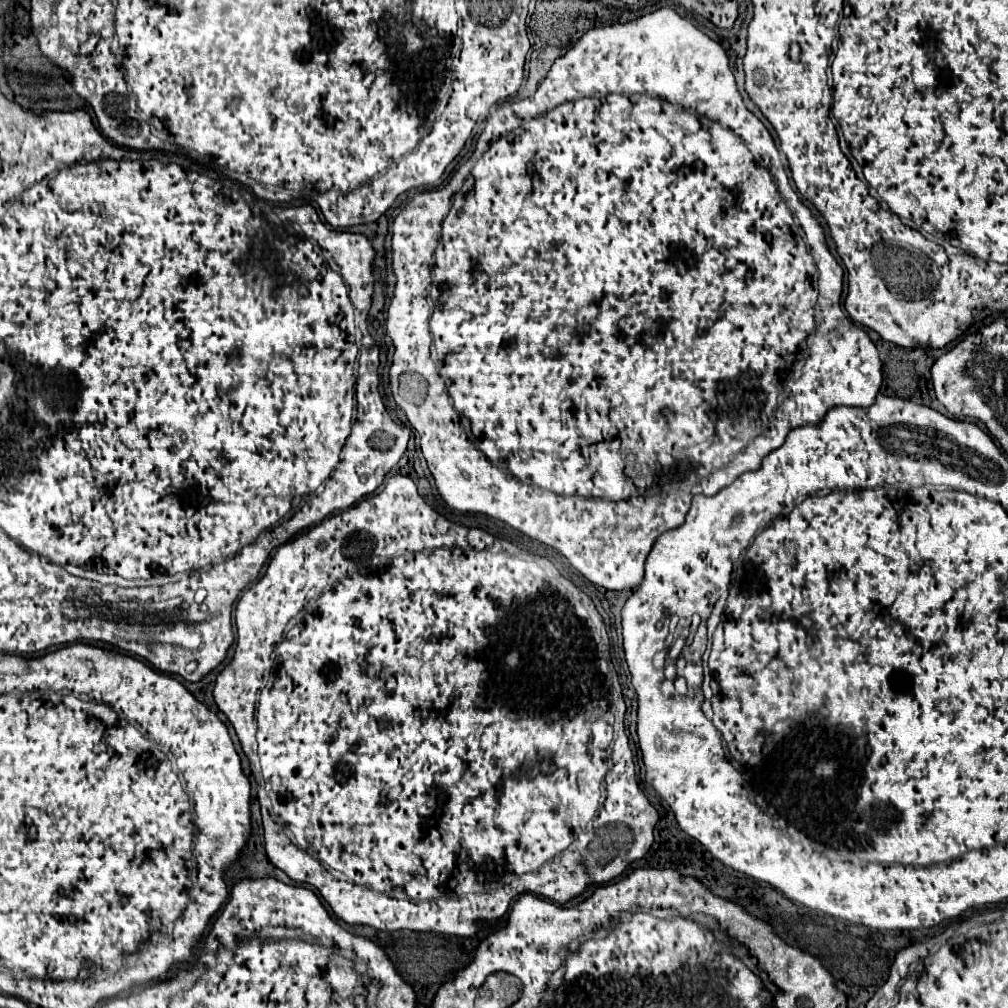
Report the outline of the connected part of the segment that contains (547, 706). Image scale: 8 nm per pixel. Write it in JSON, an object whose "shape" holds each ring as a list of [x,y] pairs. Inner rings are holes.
{"shape":[[[392,475],[392,477],[390,477],[390,479],[388,479],[388,481],[386,481],[386,483],[384,483],[384,485],[382,485],[382,489],[380,489],[380,493],[376,493],[376,495],[370,495],[370,497],[366,497],[366,499],[362,499],[362,501],[360,501],[360,503],[356,503],[356,505],[352,505],[352,507],[348,507],[348,509],[344,509],[344,511],[340,511],[340,513],[336,513],[336,515],[332,515],[332,517],[326,517],[326,519],[324,519],[324,521],[322,521],[322,523],[318,523],[318,525],[314,525],[314,527],[312,527],[312,529],[308,529],[308,531],[302,531],[302,533],[298,533],[298,535],[296,535],[296,537],[294,537],[294,539],[292,539],[292,541],[288,541],[288,543],[286,543],[286,545],[282,545],[282,547],[280,547],[280,549],[278,549],[278,551],[276,551],[276,555],[274,555],[274,557],[272,557],[272,561],[270,561],[270,565],[268,565],[268,569],[266,569],[266,573],[264,573],[264,577],[262,577],[262,579],[258,579],[258,581],[256,581],[256,583],[254,583],[254,585],[252,585],[252,587],[250,587],[250,589],[248,589],[248,591],[246,591],[246,593],[244,593],[244,595],[242,595],[242,599],[240,599],[240,601],[238,601],[238,605],[236,605],[236,613],[234,613],[234,619],[236,619],[236,627],[238,627],[238,645],[236,645],[236,653],[234,653],[234,659],[232,659],[232,663],[230,663],[230,665],[228,665],[228,667],[226,667],[226,669],[224,669],[224,671],[222,671],[222,673],[220,673],[220,675],[218,675],[218,679],[216,679],[216,681],[215,681],[215,685],[214,685],[214,689],[213,689],[213,696],[214,696],[214,701],[216,701],[216,705],[218,705],[218,709],[220,709],[220,711],[222,711],[222,713],[224,713],[224,715],[226,715],[226,717],[228,717],[228,721],[230,721],[230,723],[232,723],[232,727],[234,727],[234,731],[236,731],[236,735],[238,735],[238,739],[240,739],[240,743],[242,743],[242,749],[244,749],[244,753],[246,753],[246,755],[248,755],[248,759],[250,759],[250,763],[252,763],[252,767],[256,767],[256,769],[258,769],[258,757],[260,757],[260,767],[262,767],[262,777],[264,777],[264,781],[266,781],[266,793],[268,793],[268,797],[270,797],[270,801],[272,801],[272,811],[274,811],[274,815],[276,815],[276,823],[278,823],[278,827],[276,827],[276,823],[270,823],[270,821],[268,821],[268,819],[266,819],[266,831],[264,831],[264,841],[266,841],[266,853],[268,853],[268,859],[270,859],[270,861],[272,861],[272,863],[274,863],[274,865],[276,865],[276,867],[278,867],[278,869],[282,869],[282,871],[284,871],[284,873],[286,873],[286,875],[288,875],[288,877],[290,877],[290,879],[292,879],[292,881],[296,881],[296,883],[308,883],[308,885],[312,885],[312,887],[314,887],[314,889],[316,889],[316,891],[318,891],[318,893],[320,893],[320,895],[322,895],[322,897],[324,897],[324,901],[326,901],[326,903],[328,903],[328,905],[332,905],[332,911],[334,911],[334,915],[336,915],[336,917],[338,917],[338,919],[342,919],[342,921],[344,921],[344,923],[348,923],[348,925],[368,925],[368,927],[374,927],[374,929],[378,929],[378,931],[398,931],[398,929],[410,929],[410,931],[434,931],[434,933],[444,933],[444,935],[456,935],[456,937],[472,937],[472,935],[476,935],[476,933],[478,933],[478,931],[480,931],[480,929],[492,929],[492,927],[494,927],[494,925],[498,925],[498,923],[500,923],[500,921],[502,921],[502,917],[504,917],[504,915],[506,915],[506,913],[508,913],[508,909],[510,909],[510,903],[512,903],[512,901],[514,901],[514,899],[516,899],[516,897],[520,897],[520,895],[524,895],[524,893],[532,893],[532,895],[540,895],[540,897],[546,897],[546,899],[550,899],[550,901],[554,901],[554,903],[558,903],[558,905],[564,905],[564,903],[568,903],[568,901],[570,901],[570,899],[574,899],[574,897],[578,897],[578,895],[582,895],[582,893],[584,893],[584,891],[586,891],[586,889],[588,889],[588,885],[604,885],[604,883],[608,883],[608,881],[612,881],[612,879],[614,879],[614,877],[618,877],[618,875],[622,875],[622,871],[624,871],[624,869],[626,869],[626,867],[628,867],[628,865],[630,865],[630,863],[632,863],[632,861],[636,861],[636,859],[642,859],[642,857],[644,857],[644,855],[646,855],[646,853],[648,853],[648,849],[650,849],[650,845],[652,845],[652,841],[654,841],[654,835],[652,835],[652,833],[654,833],[654,825],[656,825],[656,821],[658,821],[658,811],[656,811],[656,809],[654,809],[654,807],[652,807],[652,803],[650,803],[650,801],[648,801],[648,799],[646,799],[646,795],[644,795],[644,793],[642,793],[642,791],[640,791],[640,785],[638,785],[638,781],[636,781],[636,773],[635,773],[635,765],[634,765],[634,761],[632,761],[632,751],[630,751],[630,745],[628,745],[628,737],[626,737],[626,733],[624,733],[624,713],[626,713],[626,707],[624,707],[624,697],[622,697],[622,687],[620,687],[620,683],[618,683],[618,675],[616,675],[616,671],[614,671],[614,667],[612,667],[612,661],[610,661],[610,641],[608,641],[608,633],[606,633],[606,651],[604,651],[604,643],[602,643],[602,629],[604,629],[604,623],[602,623],[602,617],[600,617],[600,613],[598,613],[598,611],[596,611],[596,607],[594,607],[594,603],[592,603],[592,599],[590,599],[590,597],[588,597],[588,595],[586,595],[586,593],[582,593],[582,591],[580,591],[580,589],[578,589],[578,587],[576,587],[576,585],[574,585],[574,583],[572,583],[572,581],[568,581],[568,579],[566,579],[566,577],[562,577],[562,575],[560,575],[560,573],[558,573],[558,569],[556,569],[556,567],[554,567],[554,565],[552,565],[552,563],[550,563],[550,561],[548,561],[548,559],[544,559],[544,557],[538,557],[538,555],[532,555],[532,553],[528,553],[528,551],[522,551],[522,549],[518,549],[518,547],[516,547],[516,545],[512,545],[512,543],[510,543],[510,541],[504,541],[504,539],[500,539],[500,537],[492,537],[492,535],[490,535],[490,533],[486,533],[486,531],[482,531],[482,529],[479,529],[479,528],[469,528],[469,527],[465,527],[465,526],[462,526],[462,525],[456,525],[456,523],[452,523],[452,522],[450,522],[450,521],[448,521],[448,519],[444,519],[444,517],[442,517],[442,515],[438,515],[438,513],[436,513],[436,510],[435,510],[435,509],[433,509],[433,508],[432,508],[432,507],[431,507],[431,506],[430,506],[430,505],[429,505],[429,504],[428,504],[428,503],[427,503],[427,502],[426,502],[426,501],[424,501],[424,499],[422,499],[422,497],[420,497],[420,495],[418,495],[418,489],[416,489],[416,483],[414,483],[414,481],[412,481],[412,479],[410,479],[410,477],[404,477],[404,475]],[[346,575],[350,575],[350,599],[344,599],[344,597],[342,597],[342,599],[340,599],[340,597],[328,597],[328,591],[326,591],[326,587],[334,587],[334,583],[338,583],[338,579],[346,579]],[[266,671],[270,671],[270,673],[272,673],[272,671],[274,671],[274,679],[270,679],[270,683],[266,683],[266,677],[264,677],[264,675],[266,675]],[[254,707],[256,707],[256,753],[258,753],[258,757],[256,757],[256,755],[254,755]]]}

